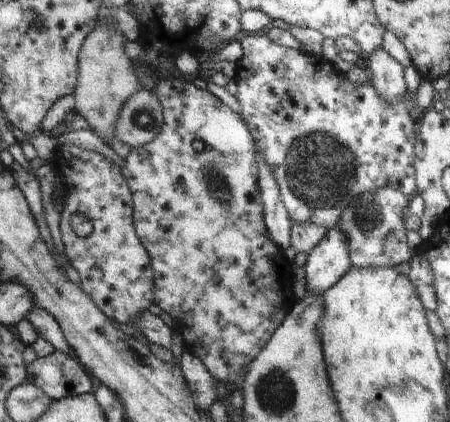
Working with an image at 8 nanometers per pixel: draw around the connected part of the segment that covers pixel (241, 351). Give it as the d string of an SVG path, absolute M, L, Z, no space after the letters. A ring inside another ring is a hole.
M178 74L160 78L154 92L162 104L165 115L161 134L152 143L144 145L144 147L131 148L125 157L124 177L133 193L136 229L140 239L143 240L144 247L147 247L148 253L151 255L151 262L155 268L155 303L174 319L181 348L184 351L196 354L222 384L241 391L246 379L244 367L256 358L259 351L267 345L267 341L278 329L286 317L286 313L290 311L290 307L295 304L290 262L282 257L280 246L276 247L262 219L262 204L257 186L258 167L254 137L251 135L250 128L247 126L242 113L234 111L210 90L196 87L191 78L184 78Z

